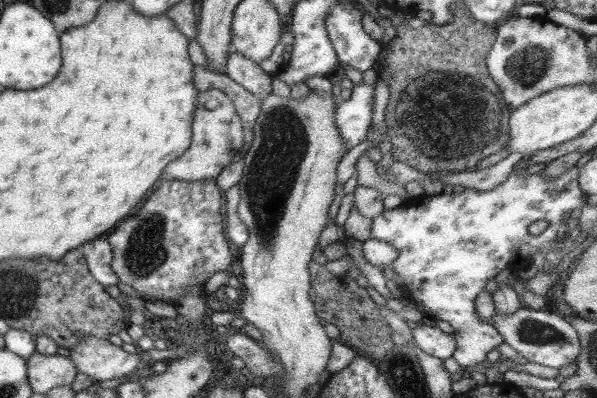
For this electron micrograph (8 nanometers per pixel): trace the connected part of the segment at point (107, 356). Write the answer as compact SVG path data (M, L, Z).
M94 335L84 337L69 351L69 358L76 365L77 371L97 382L122 378L144 368L142 358L136 353L128 353L108 339Z

